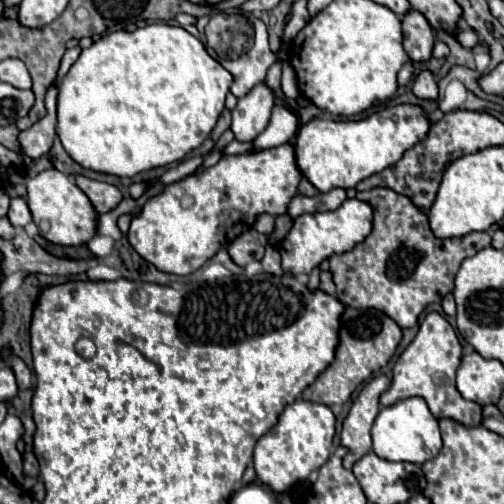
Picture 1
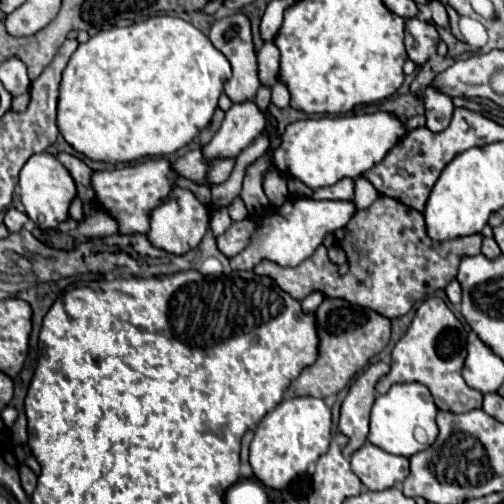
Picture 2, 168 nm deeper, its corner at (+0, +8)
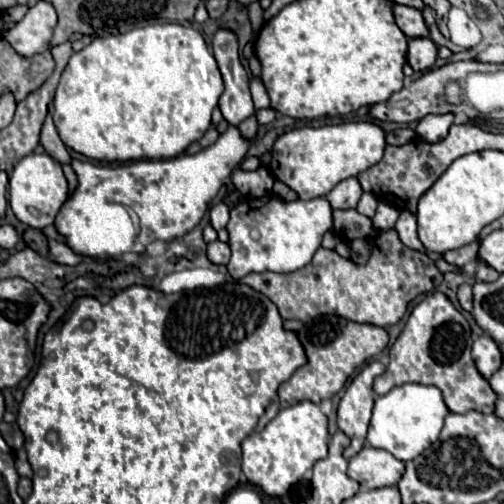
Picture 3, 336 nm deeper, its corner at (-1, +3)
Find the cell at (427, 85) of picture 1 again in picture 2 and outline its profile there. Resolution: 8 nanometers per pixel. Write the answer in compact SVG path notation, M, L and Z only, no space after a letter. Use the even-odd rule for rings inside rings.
M427 88L425 90L425 126L431 130L431 132L441 132L449 126L451 122L451 116L453 116L453 102L449 96L433 90L433 88Z

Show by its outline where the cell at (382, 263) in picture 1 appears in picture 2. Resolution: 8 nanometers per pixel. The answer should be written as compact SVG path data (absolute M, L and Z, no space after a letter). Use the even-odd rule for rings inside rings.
M379 196L367 210L357 210L351 220L335 232L335 238L349 260L349 272L345 276L335 274L335 264L329 260L325 246L319 246L311 258L295 268L283 268L275 262L263 260L253 268L253 272L273 278L283 292L295 296L299 302L319 290L327 298L341 298L393 320L405 316L413 302L445 288L455 278L461 258L479 254L483 240L481 234L473 234L449 242L435 242L425 232L421 212L407 208L403 202L389 196Z

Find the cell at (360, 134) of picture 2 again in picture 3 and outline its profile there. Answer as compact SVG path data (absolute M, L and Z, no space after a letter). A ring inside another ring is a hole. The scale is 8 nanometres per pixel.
M342 123L342 125L326 125L326 127L300 127L292 129L288 133L282 133L272 149L272 161L270 161L270 171L274 179L286 183L290 189L294 189L300 199L314 199L314 197L324 197L332 187L336 187L340 181L348 177L360 175L364 169L376 165L380 157L384 155L386 147L386 133L382 127L376 123Z

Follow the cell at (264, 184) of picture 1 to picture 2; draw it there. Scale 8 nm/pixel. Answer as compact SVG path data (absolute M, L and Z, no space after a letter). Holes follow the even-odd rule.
M177 188L167 202L163 202L159 208L153 210L151 214L151 230L147 238L151 240L153 246L163 248L171 254L185 254L187 250L195 248L203 234L209 230L209 208L203 206L191 190Z

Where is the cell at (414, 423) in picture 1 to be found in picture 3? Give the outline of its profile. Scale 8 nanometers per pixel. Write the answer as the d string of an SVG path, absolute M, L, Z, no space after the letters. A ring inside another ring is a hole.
M420 383L398 385L390 393L376 397L366 439L372 447L384 449L400 461L410 461L416 459L424 449L428 449L438 439L444 427L444 417L448 413L450 411L444 405L440 389L432 385L420 385Z

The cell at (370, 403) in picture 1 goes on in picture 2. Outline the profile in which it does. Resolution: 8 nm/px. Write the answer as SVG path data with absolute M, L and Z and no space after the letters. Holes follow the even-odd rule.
M383 362L371 364L349 388L339 416L339 430L349 438L349 444L343 448L345 456L351 456L361 448L369 434L369 412L375 402L375 384L381 376L389 372L389 366Z

